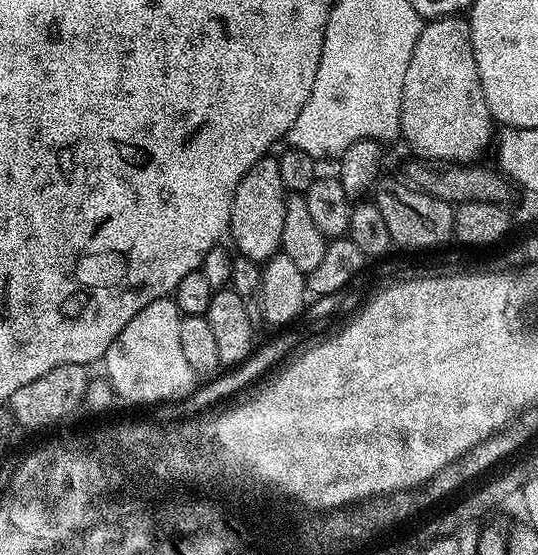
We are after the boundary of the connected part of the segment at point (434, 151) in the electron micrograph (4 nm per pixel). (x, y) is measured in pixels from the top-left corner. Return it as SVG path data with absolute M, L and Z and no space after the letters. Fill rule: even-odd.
M461 16L426 21L403 80L400 137L406 138L422 159L469 164L488 144L493 129L495 123L483 96L468 21Z

